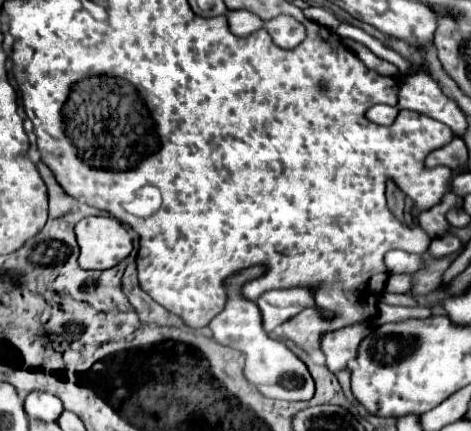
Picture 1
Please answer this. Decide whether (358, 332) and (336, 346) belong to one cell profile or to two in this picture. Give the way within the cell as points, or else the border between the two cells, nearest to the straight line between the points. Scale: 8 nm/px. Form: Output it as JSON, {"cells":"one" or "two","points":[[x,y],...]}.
{"cells":"one","points":[[347,338]]}

